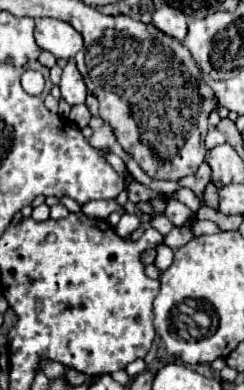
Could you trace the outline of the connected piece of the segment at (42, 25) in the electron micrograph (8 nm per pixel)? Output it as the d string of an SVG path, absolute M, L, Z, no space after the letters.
M41 18L35 26L37 44L57 58L73 58L83 48L83 36L63 20Z

